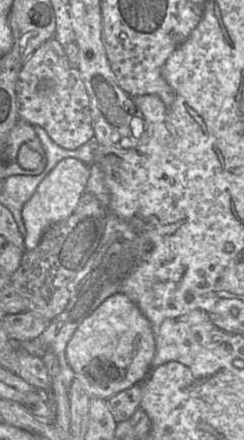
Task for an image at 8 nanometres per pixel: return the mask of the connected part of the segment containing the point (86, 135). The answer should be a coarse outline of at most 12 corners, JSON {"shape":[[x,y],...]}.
{"shape":[[54,38],[19,73],[19,119],[60,147],[93,143],[77,66]]}

